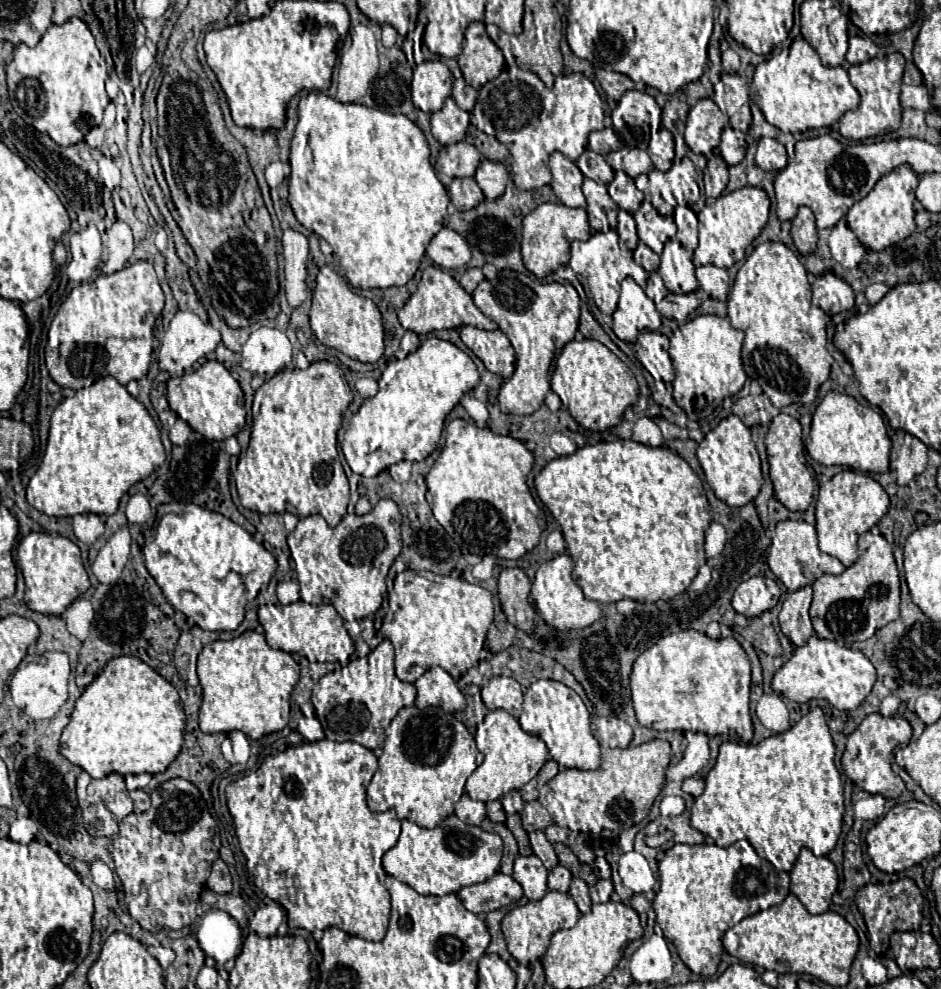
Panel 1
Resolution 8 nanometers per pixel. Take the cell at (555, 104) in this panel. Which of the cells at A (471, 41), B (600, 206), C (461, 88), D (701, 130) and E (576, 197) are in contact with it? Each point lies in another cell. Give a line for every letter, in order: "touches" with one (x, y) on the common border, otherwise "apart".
A: touches (491, 79)
B: apart
C: touches (475, 101)
D: apart
E: touches (549, 166)

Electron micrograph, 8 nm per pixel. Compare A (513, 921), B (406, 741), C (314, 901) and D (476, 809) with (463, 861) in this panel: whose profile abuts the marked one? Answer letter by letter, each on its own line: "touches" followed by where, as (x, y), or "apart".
A: apart
B: touches (426, 827)
C: touches (389, 849)
D: touches (465, 822)

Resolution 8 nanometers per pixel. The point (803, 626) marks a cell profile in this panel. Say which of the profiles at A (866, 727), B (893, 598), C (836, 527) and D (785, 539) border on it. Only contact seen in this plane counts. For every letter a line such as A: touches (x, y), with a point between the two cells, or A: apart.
A: apart
B: touches (808, 610)
C: apart
D: touches (800, 587)

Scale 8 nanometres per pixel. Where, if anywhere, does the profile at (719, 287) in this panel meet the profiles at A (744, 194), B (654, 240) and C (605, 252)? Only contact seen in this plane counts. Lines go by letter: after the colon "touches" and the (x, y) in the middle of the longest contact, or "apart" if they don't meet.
A: touches (713, 265)
B: apart
C: apart

